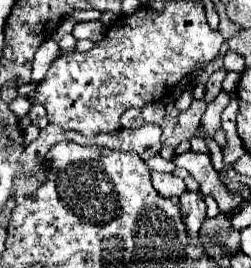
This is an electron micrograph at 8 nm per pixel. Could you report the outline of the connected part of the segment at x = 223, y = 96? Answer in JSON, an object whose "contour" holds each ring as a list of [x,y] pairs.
{"contour":[[[221,92],[205,110],[203,118],[201,118],[201,126],[203,126],[203,134],[205,138],[213,138],[215,132],[221,128],[221,112],[223,108],[229,104],[229,94]]]}

